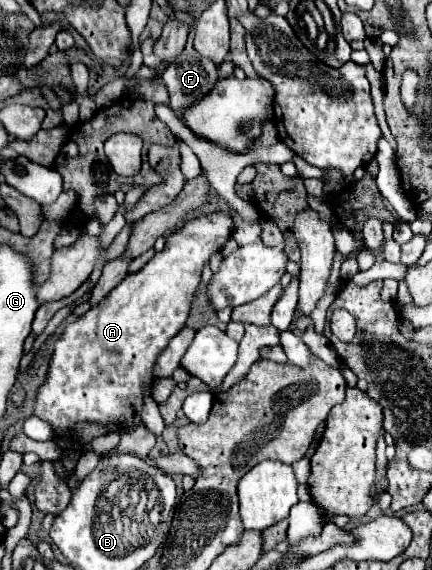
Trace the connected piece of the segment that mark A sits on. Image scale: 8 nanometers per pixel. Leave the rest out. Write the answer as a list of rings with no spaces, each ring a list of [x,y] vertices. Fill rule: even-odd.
[[[222,212],[200,216],[188,222],[184,228],[166,238],[164,250],[154,254],[154,258],[140,272],[128,274],[97,306],[66,326],[64,334],[60,334],[56,340],[46,380],[38,388],[32,408],[38,418],[46,420],[52,426],[56,436],[70,436],[78,422],[98,422],[106,428],[114,426],[116,430],[120,430],[120,426],[122,430],[142,426],[140,414],[144,408],[144,392],[154,384],[154,364],[162,350],[168,346],[170,338],[186,326],[190,302],[200,282],[200,272],[210,254],[220,250],[230,234],[232,218]]]

